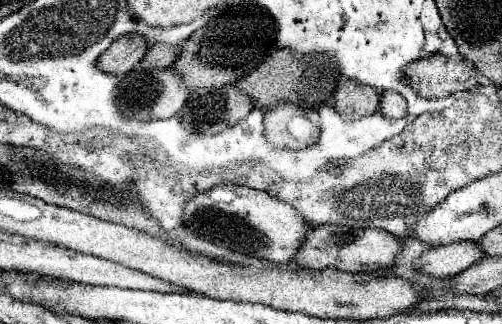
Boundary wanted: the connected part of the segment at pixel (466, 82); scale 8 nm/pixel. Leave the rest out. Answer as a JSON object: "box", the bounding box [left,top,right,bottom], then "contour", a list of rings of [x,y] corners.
{"box":[404,54,478,98],"contour":[[[432,54],[428,58],[420,58],[412,62],[410,68],[404,70],[408,84],[426,98],[440,98],[454,94],[458,90],[478,88],[478,80],[474,78],[476,66],[466,58],[450,58],[444,54]]]}

